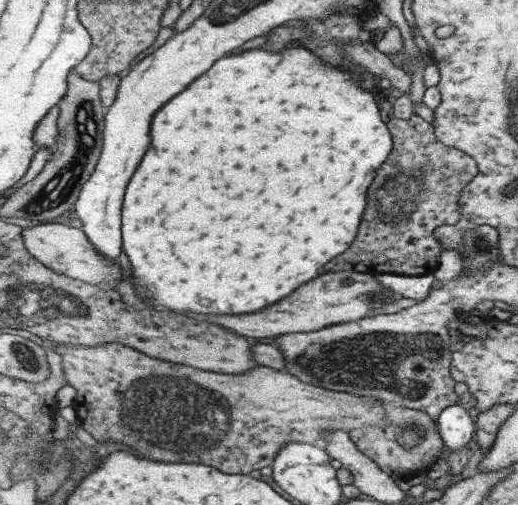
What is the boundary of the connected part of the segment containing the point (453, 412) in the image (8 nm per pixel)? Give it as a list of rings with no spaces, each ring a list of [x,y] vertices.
[[[458,404],[442,411],[438,418],[438,424],[448,454],[466,446],[474,438],[474,434],[476,435],[476,423],[472,414],[470,411],[468,412],[468,408]]]

